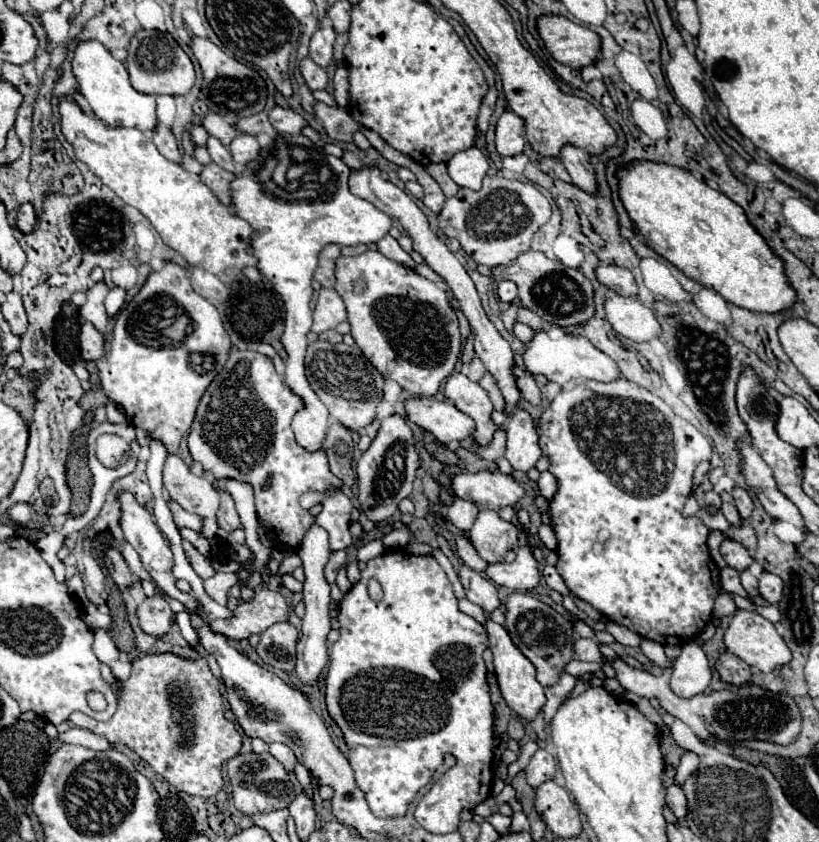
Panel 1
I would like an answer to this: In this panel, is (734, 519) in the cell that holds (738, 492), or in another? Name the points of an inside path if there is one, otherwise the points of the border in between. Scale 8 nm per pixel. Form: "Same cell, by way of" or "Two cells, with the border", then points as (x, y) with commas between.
Two cells, with the border (732, 493), (732, 496), (734, 497), (737, 509), (739, 510), (742, 520)

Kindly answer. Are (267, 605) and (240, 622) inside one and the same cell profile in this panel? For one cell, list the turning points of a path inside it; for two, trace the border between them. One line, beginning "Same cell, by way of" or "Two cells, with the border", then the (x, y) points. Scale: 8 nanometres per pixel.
Same cell, by way of (255, 619)

